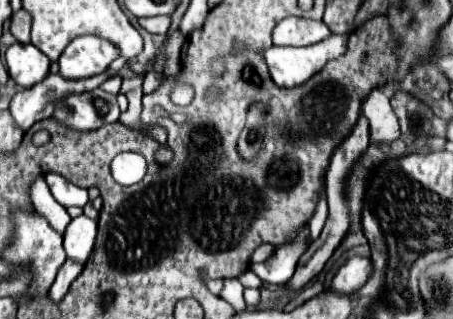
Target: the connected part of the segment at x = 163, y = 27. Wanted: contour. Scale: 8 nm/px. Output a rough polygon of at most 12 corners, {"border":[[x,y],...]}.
{"border":[[171,17],[139,19],[149,33],[167,33]]}

